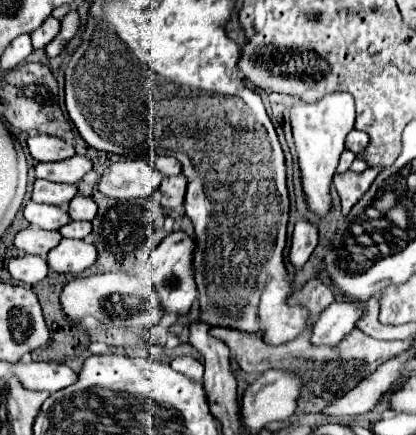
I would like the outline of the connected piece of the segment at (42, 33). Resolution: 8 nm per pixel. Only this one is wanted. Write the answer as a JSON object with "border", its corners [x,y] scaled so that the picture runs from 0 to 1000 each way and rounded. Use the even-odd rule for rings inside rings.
{"border":[[[127,37],[113,41],[113,51],[103,51],[103,60],[94,60],[84,74],[75,74],[75,92],[79,92],[79,115],[99,115],[113,106],[113,97],[123,97],[147,69],[147,51],[132,46]]]}

